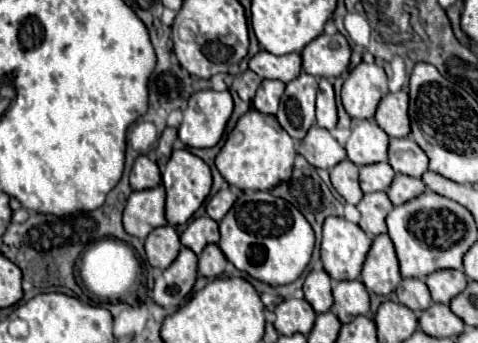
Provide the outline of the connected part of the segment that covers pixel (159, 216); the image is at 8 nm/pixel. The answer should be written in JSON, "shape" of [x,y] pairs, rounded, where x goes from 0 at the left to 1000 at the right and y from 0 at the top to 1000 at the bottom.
{"shape":[[[345,545],[278,557],[257,615],[257,662],[270,685],[303,697],[324,662],[345,656]]]}

